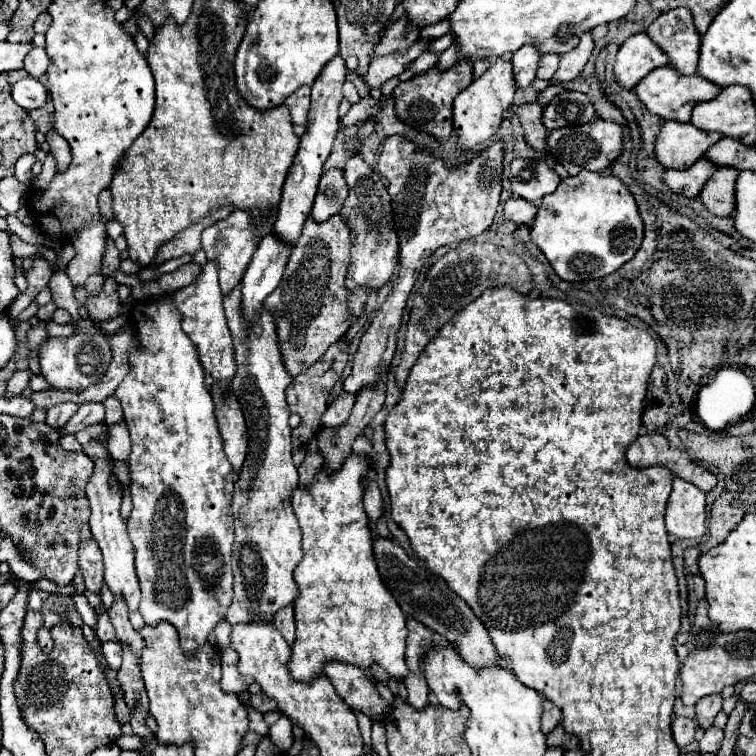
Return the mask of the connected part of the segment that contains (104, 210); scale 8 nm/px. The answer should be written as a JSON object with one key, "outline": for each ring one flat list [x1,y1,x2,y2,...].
{"outline":[[104,189,100,195,98,195,98,207,100,207,100,213,106,215,110,221,114,219,114,211,112,211,112,195,110,195,110,189]]}

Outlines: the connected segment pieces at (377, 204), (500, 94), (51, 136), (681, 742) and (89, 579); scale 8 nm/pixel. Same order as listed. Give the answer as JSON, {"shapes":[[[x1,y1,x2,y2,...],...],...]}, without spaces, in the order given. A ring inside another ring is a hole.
{"shapes":[[[354,153,344,167,344,177,350,189,350,195,342,207,342,217,350,227,352,235,352,263,346,275,346,287,368,287,380,289,388,283,394,267,398,265,398,237,392,221,390,195,380,179,380,175,362,159,360,153]],[[496,59,488,71,474,79,456,99,454,99,454,129,458,133,458,143,464,149,472,149,476,145,484,145,498,131,504,111,512,105,516,93,516,83,512,79,512,61]],[[54,129,46,135,46,141,50,145,50,155,54,155,56,159,56,171,66,171,70,165,70,157,72,157,68,143]],[[674,717,672,719,672,737,678,747,686,747,688,743,694,741,696,733,696,723,686,717]],[[92,537,88,541,80,541,78,563,80,563,82,577,84,577,84,585,92,593,100,593,100,587,104,581,104,567,100,559,100,549,96,547,96,541]]]}

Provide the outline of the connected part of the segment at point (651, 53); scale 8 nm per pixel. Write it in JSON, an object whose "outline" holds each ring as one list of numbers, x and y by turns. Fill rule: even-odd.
{"outline":[[642,31,622,43,616,55,614,75,622,87,634,89,642,77,662,65,668,65,668,57,656,47,656,43,652,43,648,33]]}

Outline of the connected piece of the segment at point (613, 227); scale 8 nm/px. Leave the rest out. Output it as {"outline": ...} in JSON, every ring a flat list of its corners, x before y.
{"outline":[[584,171,576,177,566,177,554,193,542,199,530,237,542,249,542,253,546,255,546,259,550,261,560,279,586,281,586,279,602,279,620,269,626,261,630,261,640,249,640,243,644,239,644,223,638,213,634,195,618,177]]}

